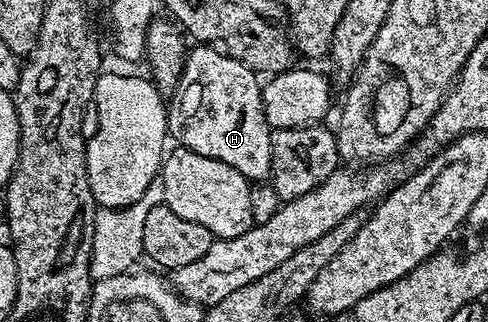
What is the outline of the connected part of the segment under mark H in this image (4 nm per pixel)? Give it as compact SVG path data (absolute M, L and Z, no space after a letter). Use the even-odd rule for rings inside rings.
M195 46L183 64L182 87L174 93L175 101L167 108L167 131L180 148L217 158L233 166L248 181L265 181L272 175L271 133L263 113L263 89L260 77L247 65L215 46ZM232 92L235 96L227 96ZM247 95L247 96L243 96Z

